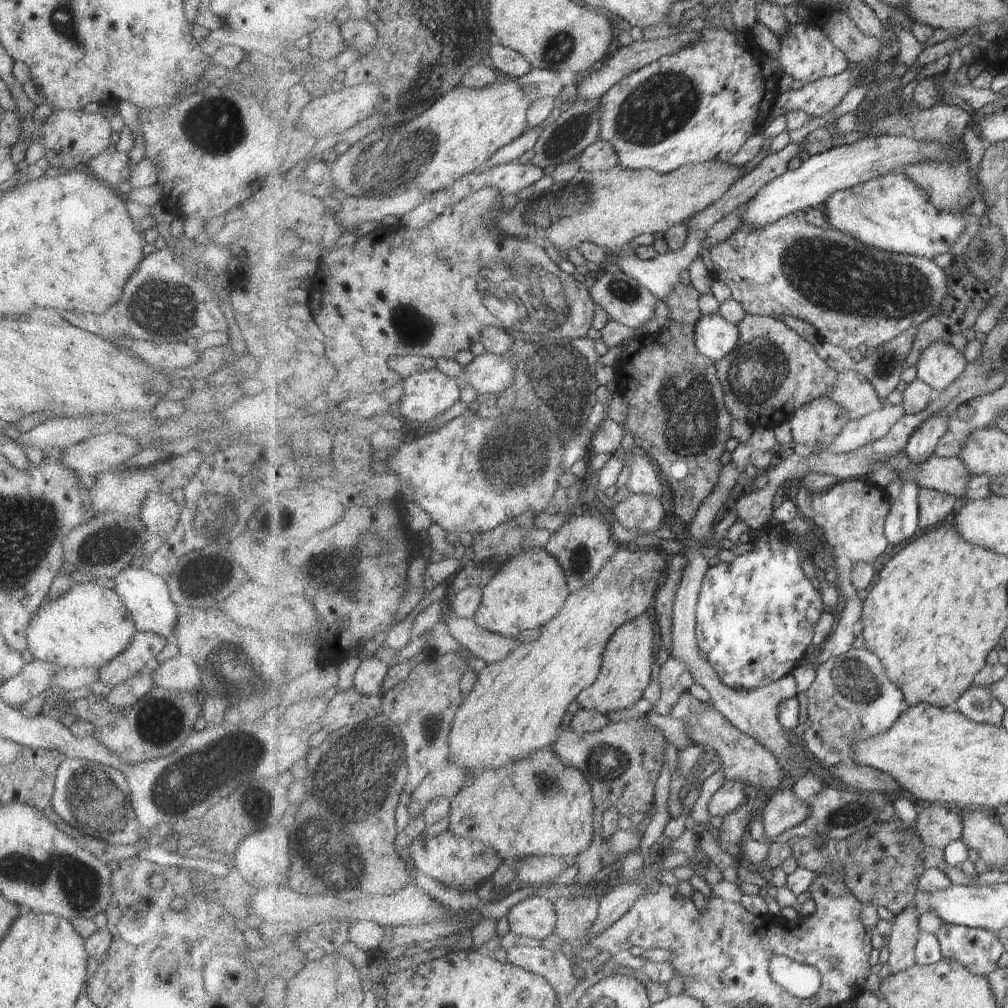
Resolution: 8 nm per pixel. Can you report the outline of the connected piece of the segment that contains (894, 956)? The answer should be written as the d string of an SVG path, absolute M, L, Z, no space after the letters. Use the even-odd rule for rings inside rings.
M914 904L905 907L901 914L896 915L892 922L892 931L889 936L887 960L890 975L896 975L913 968L917 964L915 950L919 942L920 911Z

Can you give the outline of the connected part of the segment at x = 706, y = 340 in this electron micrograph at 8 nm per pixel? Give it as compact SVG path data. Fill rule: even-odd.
M719 313L701 315L695 327L696 347L716 363L737 349L740 342L738 325L727 322Z

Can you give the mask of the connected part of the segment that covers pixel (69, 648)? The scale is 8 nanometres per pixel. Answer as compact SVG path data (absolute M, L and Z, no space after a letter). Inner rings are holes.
M100 582L71 584L69 589L57 598L45 598L29 617L25 627L26 648L33 658L55 663L59 667L99 668L122 651L131 640L134 629L132 616L123 606L117 593Z

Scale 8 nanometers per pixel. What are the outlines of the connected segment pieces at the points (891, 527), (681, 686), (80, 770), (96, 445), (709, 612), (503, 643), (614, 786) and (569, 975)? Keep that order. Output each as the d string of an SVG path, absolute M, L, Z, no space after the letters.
M913 481L903 483L901 494L892 503L884 524L885 534L891 546L911 540L920 530L918 492L921 487Z
M671 656L660 667L657 681L662 686L662 697L653 710L660 715L669 714L673 710L673 705L678 703L680 696L698 683L688 666L681 659Z
M67 757L56 768L50 807L63 822L81 830L85 836L109 844L133 844L147 834L136 821L130 799L122 772L93 761Z
M107 432L61 450L60 461L68 469L94 476L135 456L142 446L133 437L123 436L120 432Z
M769 525L757 534L757 537L753 539L754 550L747 552L744 555L739 555L732 560L731 564L719 563L714 567L709 567L704 576L704 580L701 584L700 592L698 594L698 602L696 606L696 635L698 638L698 645L700 650L706 654L708 660L711 662L713 668L719 673L721 680L731 688L735 689L758 689L780 681L785 676L790 675L797 665L804 660L807 653L807 646L813 642L813 634L815 634L815 626L819 622L819 618L823 616L825 612L825 606L823 606L823 600L821 600L821 594L819 594L817 588L813 586L811 579L805 576L803 568L801 568L801 560L799 560L799 550L804 549L804 546L791 540L785 531L783 526L781 530L771 530Z
M450 607L443 616L443 622L463 648L468 649L474 657L482 658L487 664L503 660L515 646L515 638L485 630L474 619L460 617Z
M645 715L636 721L609 723L603 730L594 733L579 734L575 729L568 726L561 728L559 737L552 744L551 749L568 767L577 768L588 778L592 786L592 795L595 799L596 808L601 812L611 808L618 808L621 815L629 817L635 812L649 813L651 808L657 806L655 801L655 782L661 774L663 762L665 762L665 744L669 739L661 734L657 728L650 724Z
M516 946L507 950L507 959L515 966L536 972L546 978L556 987L556 992L562 998L571 994L578 984L573 974L575 962L572 956L567 956L559 950Z

